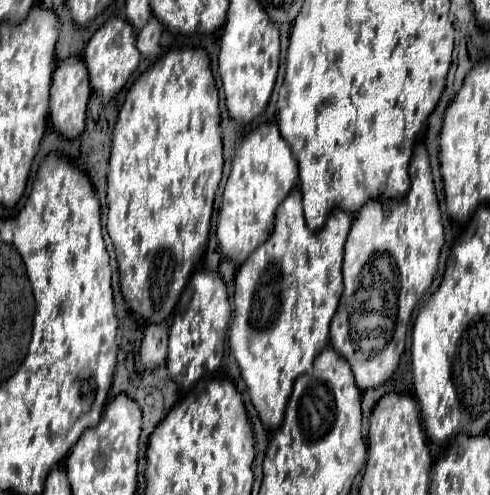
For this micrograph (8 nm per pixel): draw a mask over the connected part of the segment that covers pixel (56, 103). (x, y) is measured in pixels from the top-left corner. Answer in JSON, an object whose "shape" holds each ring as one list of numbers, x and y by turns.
{"shape":[[68,56,66,60,60,60,54,70,52,88,50,88,50,122,62,136,76,138,82,134,90,92,92,88,88,82,88,68,84,66,84,62,76,56]]}

